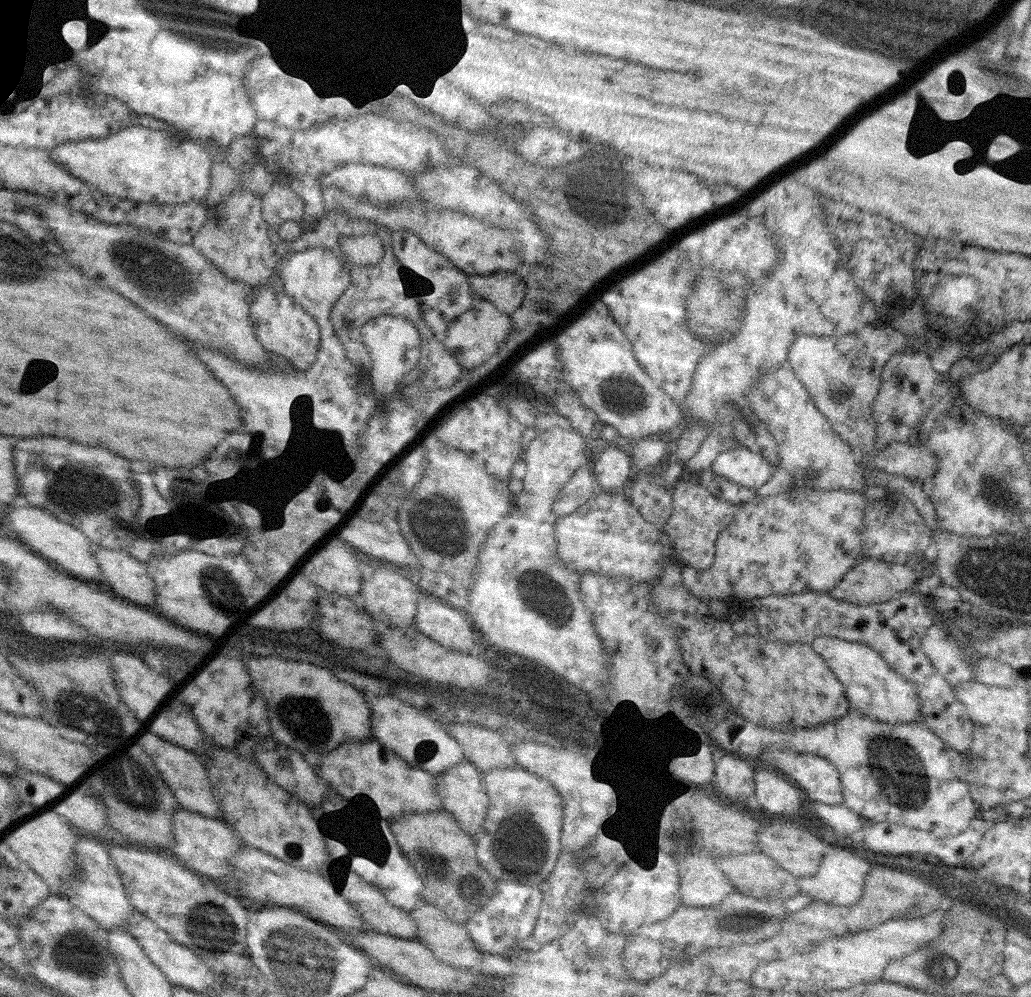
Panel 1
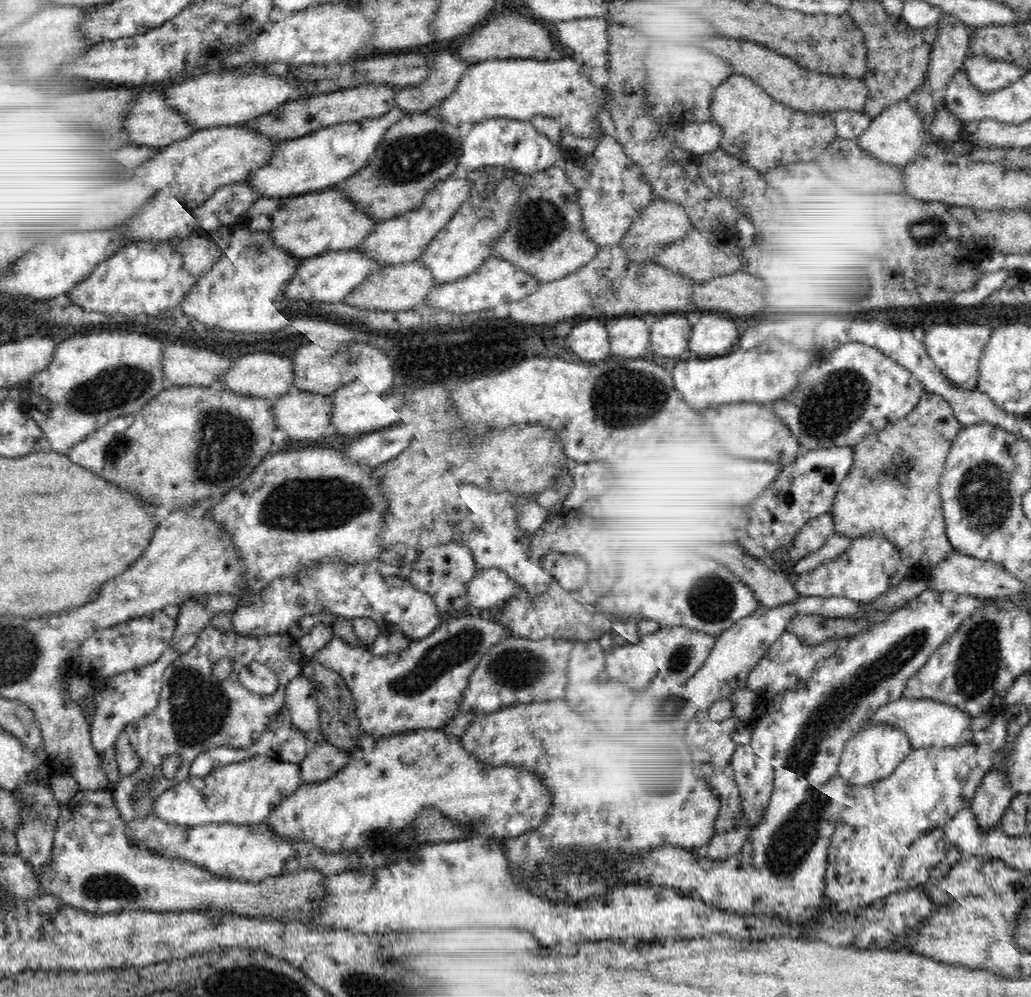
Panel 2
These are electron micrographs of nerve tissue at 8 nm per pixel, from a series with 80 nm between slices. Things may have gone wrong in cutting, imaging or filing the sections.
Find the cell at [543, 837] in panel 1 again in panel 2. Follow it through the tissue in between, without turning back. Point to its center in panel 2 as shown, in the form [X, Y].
[466, 243]

